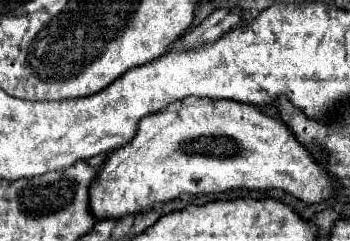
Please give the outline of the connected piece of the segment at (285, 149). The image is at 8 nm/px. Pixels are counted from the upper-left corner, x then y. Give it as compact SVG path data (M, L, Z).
M186 98L174 102L168 108L150 114L138 122L134 140L126 146L108 152L98 176L90 184L90 212L98 218L124 218L128 214L148 212L158 202L168 202L180 194L218 194L234 188L248 190L270 190L280 188L306 204L326 200L334 194L334 180L312 160L302 148L284 122L262 114L258 106L242 104L234 100L212 100L212 98Z

